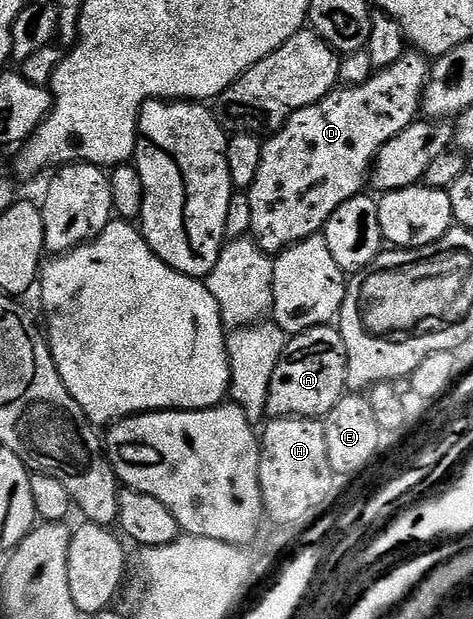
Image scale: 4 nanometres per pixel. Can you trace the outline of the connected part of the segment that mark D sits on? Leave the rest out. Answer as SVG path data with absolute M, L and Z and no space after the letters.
M407 52L397 63L373 72L365 83L358 86L342 85L340 88L333 89L327 96L323 96L323 100L295 112L283 125L270 133L273 135L269 139L267 137L264 139L261 147L261 159L259 160L259 172L253 183L249 185L247 193L251 204L251 237L266 254L276 256L287 247L303 241L304 238L309 238L312 234L324 231L327 220L333 215L335 208L339 208L347 200L356 198L358 194L366 189L365 182L367 186L367 179L370 177L381 149L391 140L395 140L395 136L399 136L399 132L403 132L403 128L407 128L412 122L418 121L419 115L422 113L425 87L428 86L431 77L429 62L430 59L420 52Z

